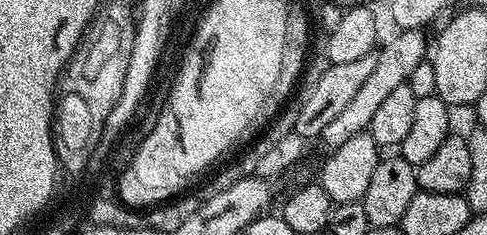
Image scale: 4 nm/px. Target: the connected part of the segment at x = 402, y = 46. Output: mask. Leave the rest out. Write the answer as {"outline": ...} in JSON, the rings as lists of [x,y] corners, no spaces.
{"outline":[[[398,30],[396,34],[397,36],[395,36],[385,48],[382,46],[380,50],[376,52],[377,60],[375,61],[375,69],[368,75],[367,81],[361,86],[359,93],[355,93],[355,98],[345,106],[343,113],[339,113],[339,117],[335,117],[335,121],[330,121],[329,124],[327,124],[327,129],[323,129],[323,133],[319,139],[320,142],[326,143],[326,148],[332,149],[339,145],[344,145],[350,137],[355,137],[361,131],[368,131],[371,125],[371,117],[375,117],[375,112],[379,110],[379,104],[383,102],[398,85],[409,82],[411,72],[415,70],[415,65],[426,62],[426,32],[424,30]]]}

